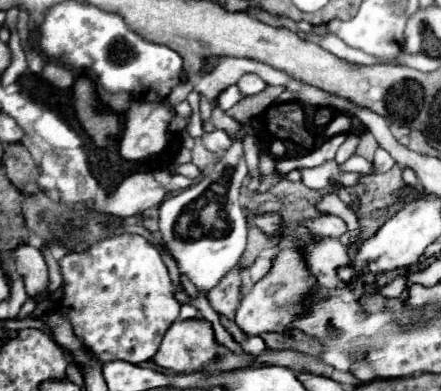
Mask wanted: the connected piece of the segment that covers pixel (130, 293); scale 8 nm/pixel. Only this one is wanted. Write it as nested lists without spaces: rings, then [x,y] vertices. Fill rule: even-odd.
[[[122,235],[100,241],[86,253],[70,253],[58,263],[64,275],[62,313],[70,317],[76,335],[86,343],[86,347],[90,347],[102,363],[122,359],[138,365],[152,359],[164,333],[178,319],[180,311],[180,303],[174,299],[174,285],[160,251],[140,235]]]

